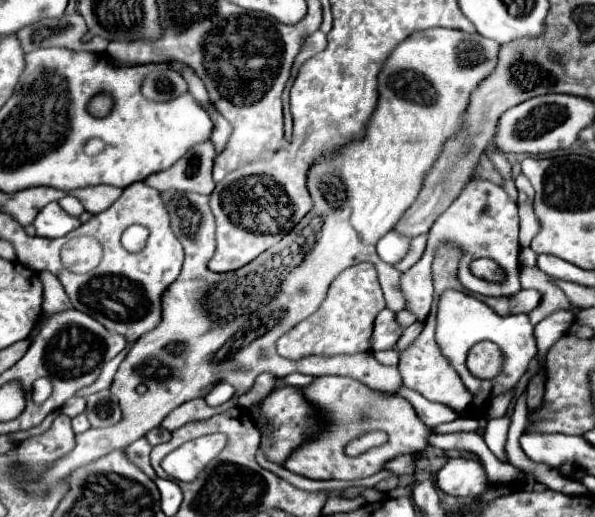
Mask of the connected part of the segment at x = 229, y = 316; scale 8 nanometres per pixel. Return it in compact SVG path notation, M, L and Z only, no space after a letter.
M425 29L409 35L403 43L399 43L379 71L379 101L371 119L367 121L363 139L355 139L339 147L339 151L335 151L333 155L321 155L309 169L307 189L313 197L311 213L305 215L303 221L275 247L267 249L263 255L237 271L213 273L207 269L207 239L215 237L215 219L209 209L209 197L189 191L161 191L161 199L171 217L171 229L185 249L185 263L175 283L171 283L171 287L167 287L167 291L163 293L163 311L159 325L141 335L131 345L131 351L113 377L109 391L119 397L123 421L103 429L89 429L77 435L77 447L73 449L73 453L55 463L55 467L47 471L47 475L39 483L35 483L35 487L43 491L57 479L67 477L75 467L93 463L95 459L101 459L111 451L129 446L147 431L159 427L175 407L189 399L205 395L215 383L229 383L235 387L233 399L215 407L215 413L223 413L237 405L237 399L249 391L253 379L261 371L269 371L269 363L275 363L277 339L293 325L317 311L327 295L331 279L345 267L369 261L377 267L383 289L397 287L401 273L397 269L393 271L391 265L385 265L377 257L375 245L385 233L393 229L399 217L415 201L423 177L435 163L443 141L459 129L469 93L479 85L481 79L485 79L493 71L497 63L497 49L499 43L479 33L465 33L459 29Z

